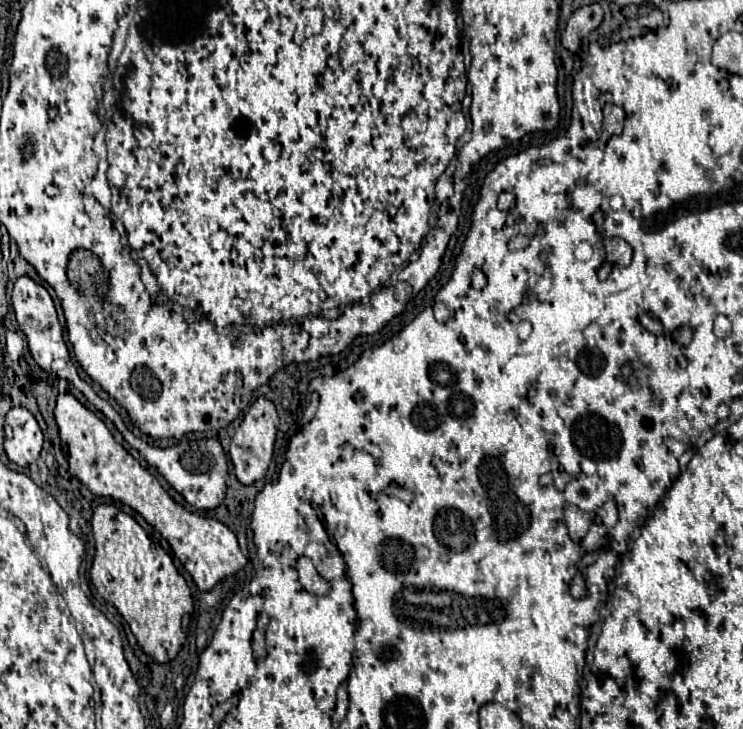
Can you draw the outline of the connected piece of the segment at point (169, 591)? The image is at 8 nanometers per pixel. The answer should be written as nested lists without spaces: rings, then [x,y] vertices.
[[[98,505],[94,509],[92,531],[96,539],[96,555],[90,569],[92,585],[120,611],[138,645],[154,661],[172,661],[186,641],[182,619],[194,607],[190,589],[174,567],[172,557],[162,547],[156,547],[136,519],[116,505]]]

